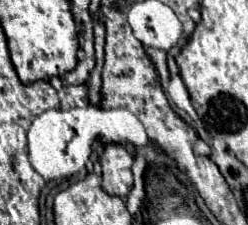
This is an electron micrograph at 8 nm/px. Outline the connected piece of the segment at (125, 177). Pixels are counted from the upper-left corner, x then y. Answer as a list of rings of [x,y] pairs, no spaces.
[[[109,143],[101,157],[101,167],[103,167],[103,189],[109,195],[117,195],[121,199],[127,199],[131,187],[133,187],[133,155],[123,147]]]

